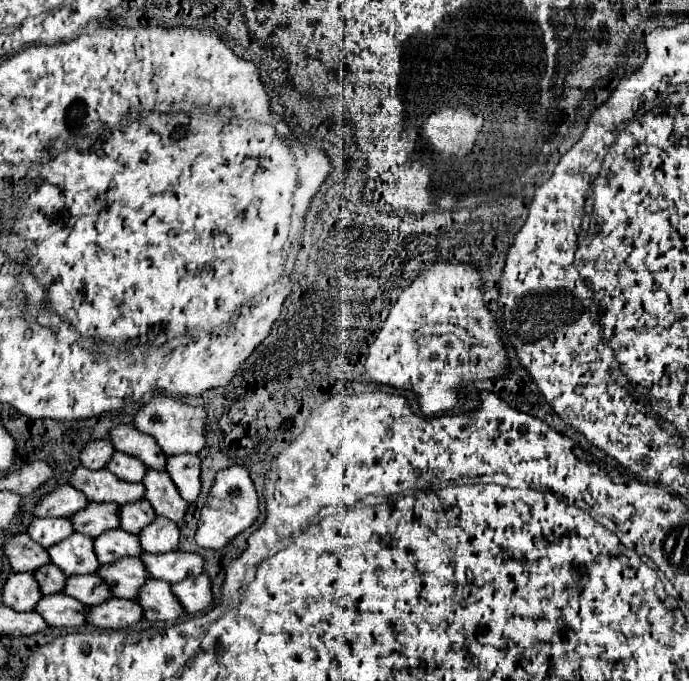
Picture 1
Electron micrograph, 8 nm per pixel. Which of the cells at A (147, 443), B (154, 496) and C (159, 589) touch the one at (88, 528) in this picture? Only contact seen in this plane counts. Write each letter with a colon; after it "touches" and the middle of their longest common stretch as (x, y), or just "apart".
A: apart
B: apart
C: apart

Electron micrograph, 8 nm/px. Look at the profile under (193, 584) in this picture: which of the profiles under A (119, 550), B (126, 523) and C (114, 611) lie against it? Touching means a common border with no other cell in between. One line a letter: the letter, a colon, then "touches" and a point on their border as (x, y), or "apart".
A: apart
B: apart
C: apart

